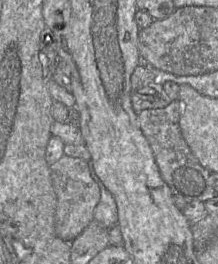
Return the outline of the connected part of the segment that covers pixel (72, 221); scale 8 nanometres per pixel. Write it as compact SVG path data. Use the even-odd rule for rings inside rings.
M63 155L50 165L50 174L57 200L56 234L66 243L71 243L94 220L94 210L100 199L100 188L92 178L87 162L80 158Z

